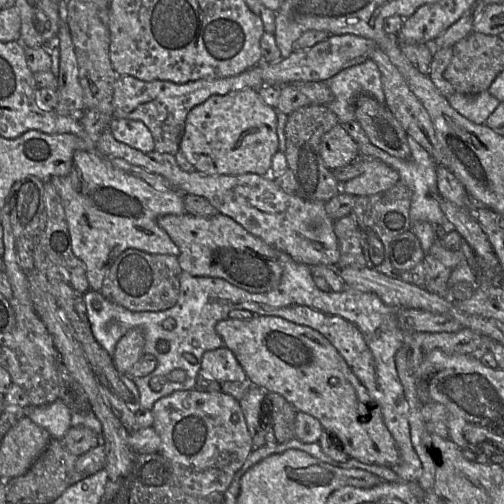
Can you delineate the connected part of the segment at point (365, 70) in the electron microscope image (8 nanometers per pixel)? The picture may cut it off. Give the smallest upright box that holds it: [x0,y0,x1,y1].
[326,59,385,125]

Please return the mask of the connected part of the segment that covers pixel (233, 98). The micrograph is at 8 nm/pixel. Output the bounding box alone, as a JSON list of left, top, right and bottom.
[179,88,279,176]

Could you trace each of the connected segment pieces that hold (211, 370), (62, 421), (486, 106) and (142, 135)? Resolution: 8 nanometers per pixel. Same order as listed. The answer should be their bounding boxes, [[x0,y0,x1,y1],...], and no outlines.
[[201,346,247,384],[28,400,72,440],[448,91,500,124],[108,118,155,152]]

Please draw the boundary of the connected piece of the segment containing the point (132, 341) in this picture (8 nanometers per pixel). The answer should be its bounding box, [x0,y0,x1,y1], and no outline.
[113,328,144,374]

